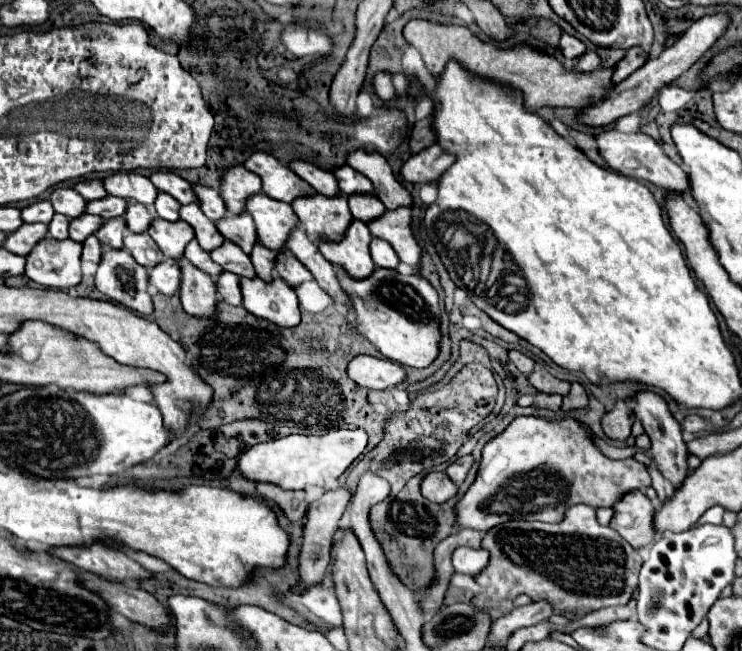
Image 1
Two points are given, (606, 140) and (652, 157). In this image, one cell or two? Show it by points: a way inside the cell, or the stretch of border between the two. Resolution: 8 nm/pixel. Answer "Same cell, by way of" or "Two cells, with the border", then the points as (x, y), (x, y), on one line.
Same cell, by way of (652, 152)

